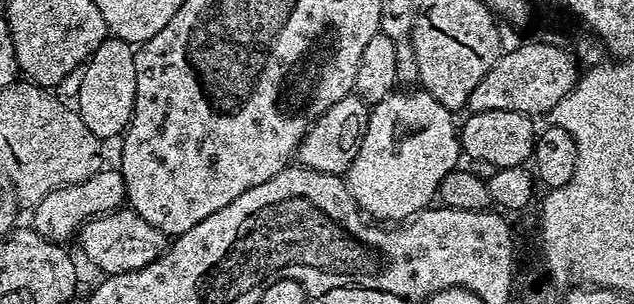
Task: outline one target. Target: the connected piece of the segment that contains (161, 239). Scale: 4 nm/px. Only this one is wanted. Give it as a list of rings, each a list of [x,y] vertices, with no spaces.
[[[119,209],[108,215],[99,215],[96,219],[87,219],[76,236],[76,243],[82,246],[87,261],[95,263],[102,273],[119,275],[125,271],[144,269],[144,265],[160,258],[168,246],[168,237],[160,229],[148,225],[148,221],[135,211]]]

